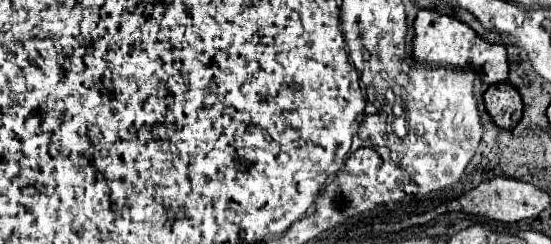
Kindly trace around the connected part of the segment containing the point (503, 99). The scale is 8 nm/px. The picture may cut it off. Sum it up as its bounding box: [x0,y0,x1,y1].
[485,83,523,129]

